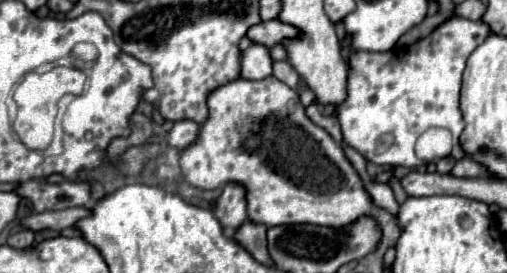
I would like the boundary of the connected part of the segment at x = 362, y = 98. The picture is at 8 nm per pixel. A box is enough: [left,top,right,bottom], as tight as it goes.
[338,16,490,166]

